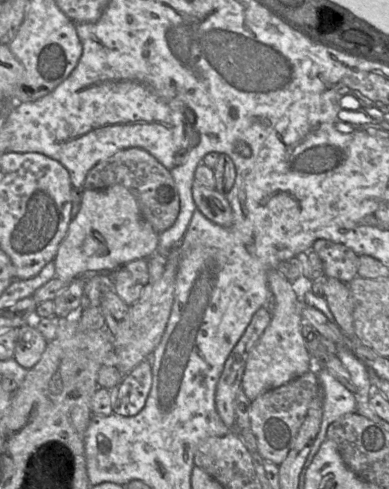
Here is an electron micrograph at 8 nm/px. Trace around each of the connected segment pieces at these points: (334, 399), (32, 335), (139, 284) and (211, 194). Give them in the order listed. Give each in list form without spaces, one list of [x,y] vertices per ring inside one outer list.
[[[314,365],[319,386],[323,393],[323,415],[319,432],[312,445],[302,471],[307,471],[317,454],[321,444],[327,438],[330,424],[345,414],[356,412],[356,398],[354,393],[341,384],[326,368]]]
[[[28,323],[18,329],[14,359],[20,366],[29,370],[41,359],[47,343],[35,324]]]
[[[141,258],[121,266],[114,275],[112,288],[128,306],[141,296],[149,283],[148,258]]]
[[[194,180],[192,197],[197,209],[210,221],[223,227],[231,226],[233,211],[225,195]]]

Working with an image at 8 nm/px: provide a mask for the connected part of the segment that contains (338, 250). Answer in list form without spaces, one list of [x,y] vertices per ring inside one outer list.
[[[318,239],[312,245],[323,262],[324,276],[348,284],[358,276],[359,256],[346,245],[328,239]]]

